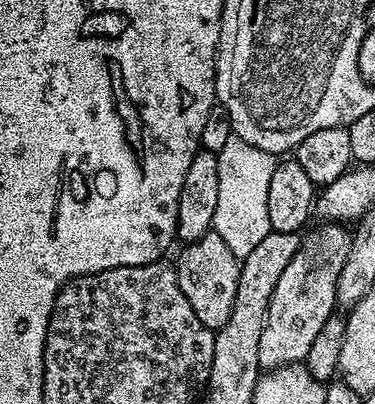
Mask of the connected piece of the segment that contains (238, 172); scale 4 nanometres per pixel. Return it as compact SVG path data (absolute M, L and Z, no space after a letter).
M233 135L222 146L222 150L216 153L218 158L218 207L214 209L213 229L230 246L231 252L241 261L244 261L246 254L254 251L254 246L266 238L266 234L272 231L270 226L270 214L266 210L270 191L270 178L278 163L277 157L266 150L260 150L258 146L250 146L250 142L241 140L239 136Z

